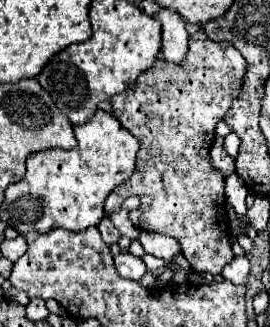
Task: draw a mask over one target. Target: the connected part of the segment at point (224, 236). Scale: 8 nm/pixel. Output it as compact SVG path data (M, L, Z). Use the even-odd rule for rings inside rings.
M198 30L190 36L188 54L180 64L158 58L152 68L138 76L132 88L112 98L112 114L140 140L140 150L136 156L134 174L106 198L106 214L118 212L128 196L138 196L142 204L138 210L130 212L130 222L138 230L160 232L178 240L180 250L190 262L192 270L208 272L212 276L222 272L222 268L234 258L234 252L224 198L224 176L214 168L210 160L210 148L214 142L216 124L224 118L232 100L242 92L246 68L246 60L230 42L214 42L206 36L204 30Z

